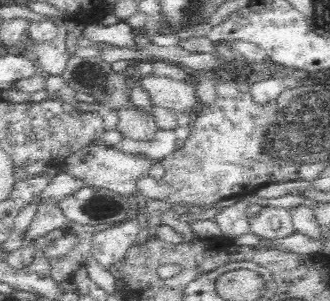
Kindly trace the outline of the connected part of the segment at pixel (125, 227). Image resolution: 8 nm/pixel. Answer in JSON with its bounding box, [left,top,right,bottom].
[91,219,141,268]

